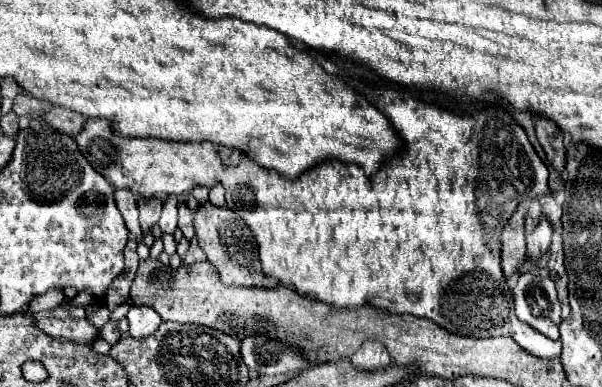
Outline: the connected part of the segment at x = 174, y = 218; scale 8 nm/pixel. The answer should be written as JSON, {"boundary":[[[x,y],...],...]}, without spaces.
{"boundary":[[[168,196],[162,206],[162,216],[158,224],[164,234],[172,234],[176,230],[176,222],[178,222],[178,196]]]}

